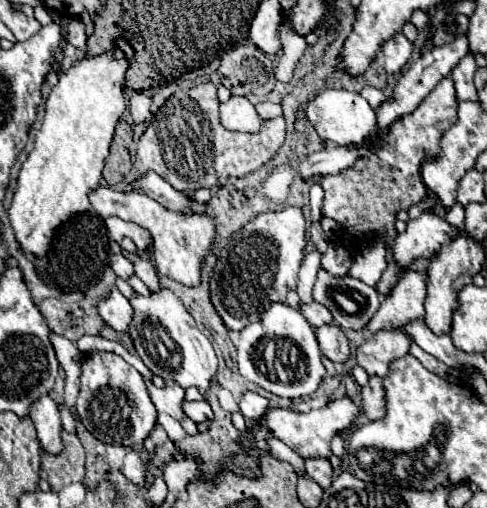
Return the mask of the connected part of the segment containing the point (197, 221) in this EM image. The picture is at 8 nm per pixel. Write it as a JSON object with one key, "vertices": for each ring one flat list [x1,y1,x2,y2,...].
{"vertices":[[100,186,98,190,94,190,94,194,90,194,90,202,94,206,94,212,102,218,118,216,122,220,130,220,130,222,136,222,142,228,146,228,154,240,156,266,164,276,168,276,176,282,182,282,186,286,200,284,202,264,204,264,210,244,214,242,214,236,216,236,214,220,210,216,174,212,174,210,162,206,160,202,152,200,144,192,136,192,136,190,134,192,118,192,118,190,112,190,106,186]]}

